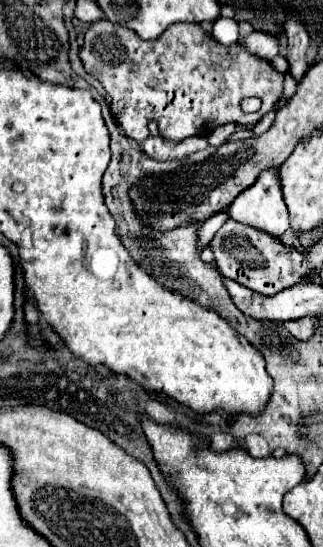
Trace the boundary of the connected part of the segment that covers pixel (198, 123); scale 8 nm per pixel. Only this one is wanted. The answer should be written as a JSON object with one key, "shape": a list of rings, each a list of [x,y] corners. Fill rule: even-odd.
{"shape":[[[100,20],[94,22],[84,34],[80,60],[86,72],[94,76],[108,92],[110,110],[116,116],[124,134],[136,142],[144,142],[148,138],[150,120],[154,120],[158,124],[160,134],[172,142],[180,142],[188,136],[210,136],[214,128],[230,122],[238,126],[252,126],[266,112],[274,108],[274,104],[282,96],[282,84],[284,84],[284,74],[274,70],[270,60],[250,54],[240,42],[232,46],[220,44],[214,40],[214,36],[208,36],[198,24],[172,24],[172,28],[164,32],[164,36],[146,42],[140,40],[140,36],[136,36],[136,32],[132,32],[130,28],[112,24],[108,20]],[[246,96],[260,98],[262,108],[254,114],[242,112],[240,100]]]}

